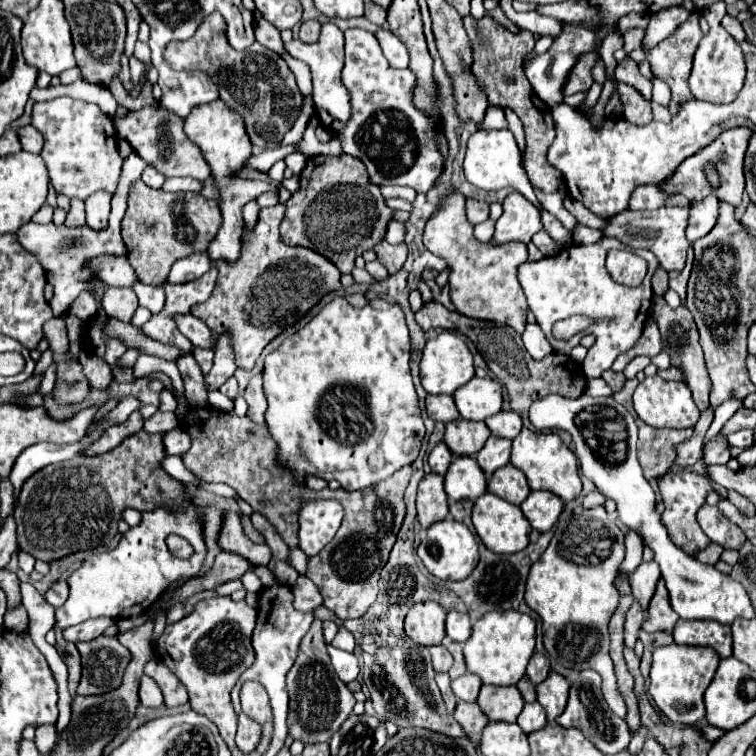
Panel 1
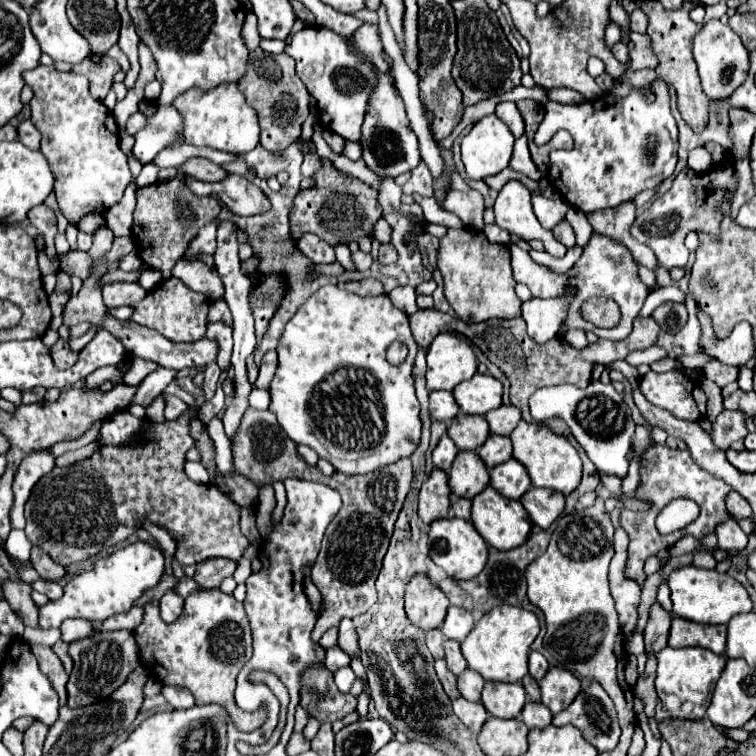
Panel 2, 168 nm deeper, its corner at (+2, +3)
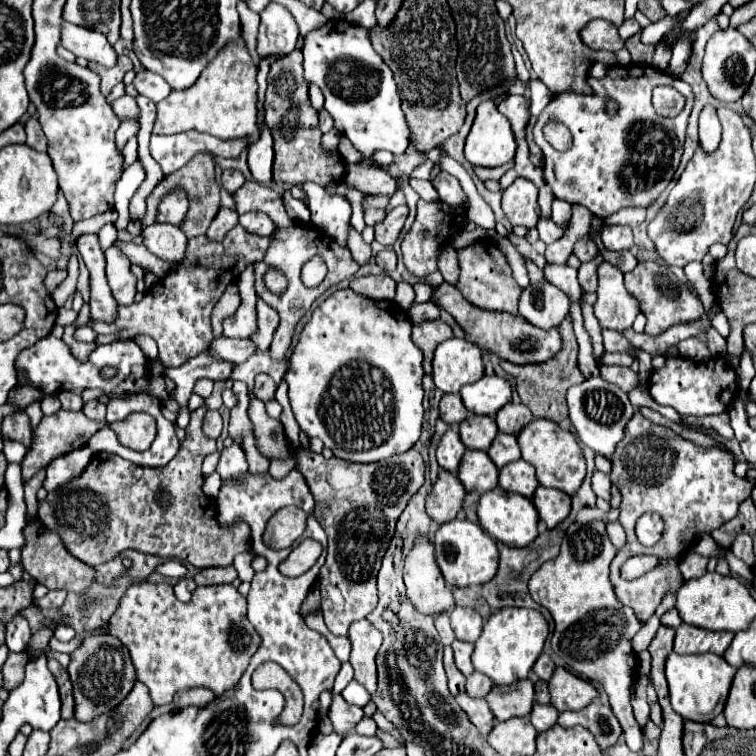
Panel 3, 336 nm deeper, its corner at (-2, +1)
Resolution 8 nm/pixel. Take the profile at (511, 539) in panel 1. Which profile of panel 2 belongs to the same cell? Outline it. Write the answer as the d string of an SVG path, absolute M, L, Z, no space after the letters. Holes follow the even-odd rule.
M485 488L479 496L473 498L473 510L471 510L471 522L475 524L477 532L487 540L489 546L497 550L511 550L519 544L525 544L531 534L531 520L527 510L519 500L503 498L495 488Z

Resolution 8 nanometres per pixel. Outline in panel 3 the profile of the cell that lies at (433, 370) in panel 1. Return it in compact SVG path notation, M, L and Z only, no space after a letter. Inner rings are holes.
M451 338L437 346L433 358L433 382L443 393L458 393L461 386L483 376L481 348L463 338Z

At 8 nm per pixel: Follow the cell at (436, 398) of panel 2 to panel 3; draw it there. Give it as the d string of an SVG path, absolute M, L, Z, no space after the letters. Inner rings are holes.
M443 394L439 412L441 412L441 420L447 424L459 424L467 416L467 408L463 406L459 394Z

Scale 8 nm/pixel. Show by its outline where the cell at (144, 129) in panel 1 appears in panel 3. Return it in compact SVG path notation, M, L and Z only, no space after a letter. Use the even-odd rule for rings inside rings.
M223 170L223 174L221 174L221 186L229 194L233 194L235 190L239 190L243 186L243 182L245 182L245 176L239 170Z

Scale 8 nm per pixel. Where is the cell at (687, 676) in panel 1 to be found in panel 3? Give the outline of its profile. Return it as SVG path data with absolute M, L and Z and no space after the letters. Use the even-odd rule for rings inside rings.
M671 652L665 662L665 676L669 682L669 698L671 698L673 710L681 714L681 718L685 720L711 722L717 714L723 712L723 702L727 700L729 686L735 672L737 670L729 666L723 656L717 656L717 654L679 656Z

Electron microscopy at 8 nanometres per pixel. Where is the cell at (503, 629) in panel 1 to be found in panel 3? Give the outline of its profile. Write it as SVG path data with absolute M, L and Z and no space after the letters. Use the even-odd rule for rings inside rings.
M531 608L499 610L491 614L491 618L483 626L479 640L475 642L475 650L471 656L473 666L475 670L487 674L495 684L511 684L515 680L523 680L529 676L529 670L539 658L547 634L549 624L537 610Z

